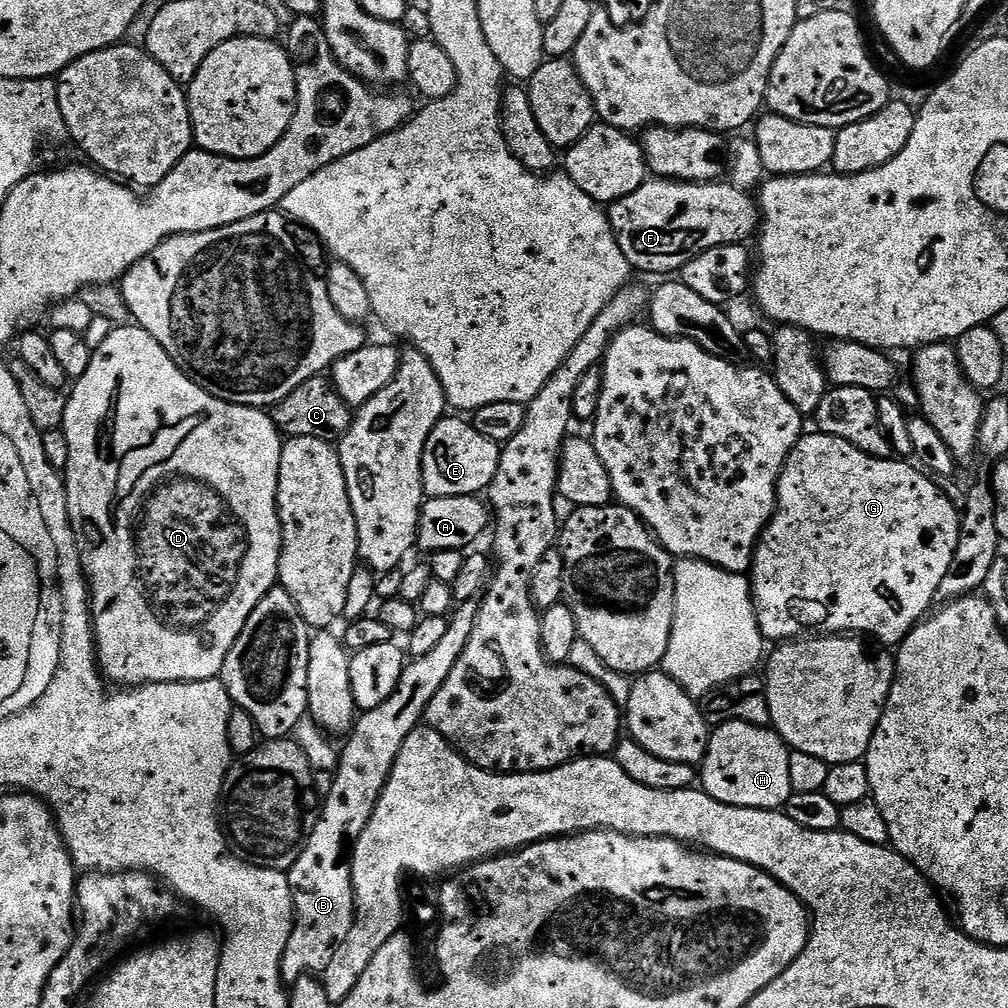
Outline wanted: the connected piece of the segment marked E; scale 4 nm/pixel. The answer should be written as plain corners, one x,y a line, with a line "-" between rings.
445,418
434,426
426,442
422,458
424,490
434,496
475,496
483,493
492,484
500,469
501,445
490,438
482,438
467,419

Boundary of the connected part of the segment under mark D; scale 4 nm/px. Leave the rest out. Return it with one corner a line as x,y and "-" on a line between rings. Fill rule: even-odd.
139,326
113,327
109,337
102,342
102,346
98,346
96,351
93,351
92,357
90,358
90,366
86,370
86,374
82,374
82,378
75,381
75,383
71,385
71,388
72,392
70,391
70,395
68,396
66,418
64,419
63,426
66,443
69,447
69,462
67,466
64,467
62,475
64,478
64,489
66,490
66,502
68,503
68,517
70,518
72,529
76,535
76,549
80,555
80,566
90,593
94,647
101,673
105,681
112,683
113,680
116,684
124,684
123,686
139,686
142,684
151,684
153,686
186,686
190,682
198,682
199,680
215,680
219,677
220,671
224,668
226,654
230,654
234,642
238,642
238,634
242,634
242,630
246,626
250,614
254,614
254,606
258,606
258,602
262,602
262,598
266,598
266,594
269,590
277,587
280,578
280,555
282,554
282,546
284,545
284,526
280,523
280,511
278,510
278,502
276,501
278,482
280,481
280,450
282,447
280,431
277,430
276,423
272,421
272,417
267,411
258,408
247,408
241,404
231,404
225,400
214,398
209,392
202,390
199,384
195,384
193,380
176,365
175,360
171,360
171,358
168,357
166,350
162,350
162,346
159,342
157,342
148,331
-
143,448
152,455
152,468
156,471
152,476
152,480
148,480
146,473
139,472
139,470
136,469
140,464
140,460
138,457
132,456
132,452
140,452

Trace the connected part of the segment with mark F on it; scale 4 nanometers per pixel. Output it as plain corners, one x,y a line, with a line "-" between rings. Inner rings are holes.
649,178
634,194
616,201
607,209
606,215
612,223
612,233
616,236
622,254
640,272
679,273
698,254
723,244
744,244
757,235
760,227
760,209
757,201
747,191
736,189
729,182
705,182
693,184
683,180

